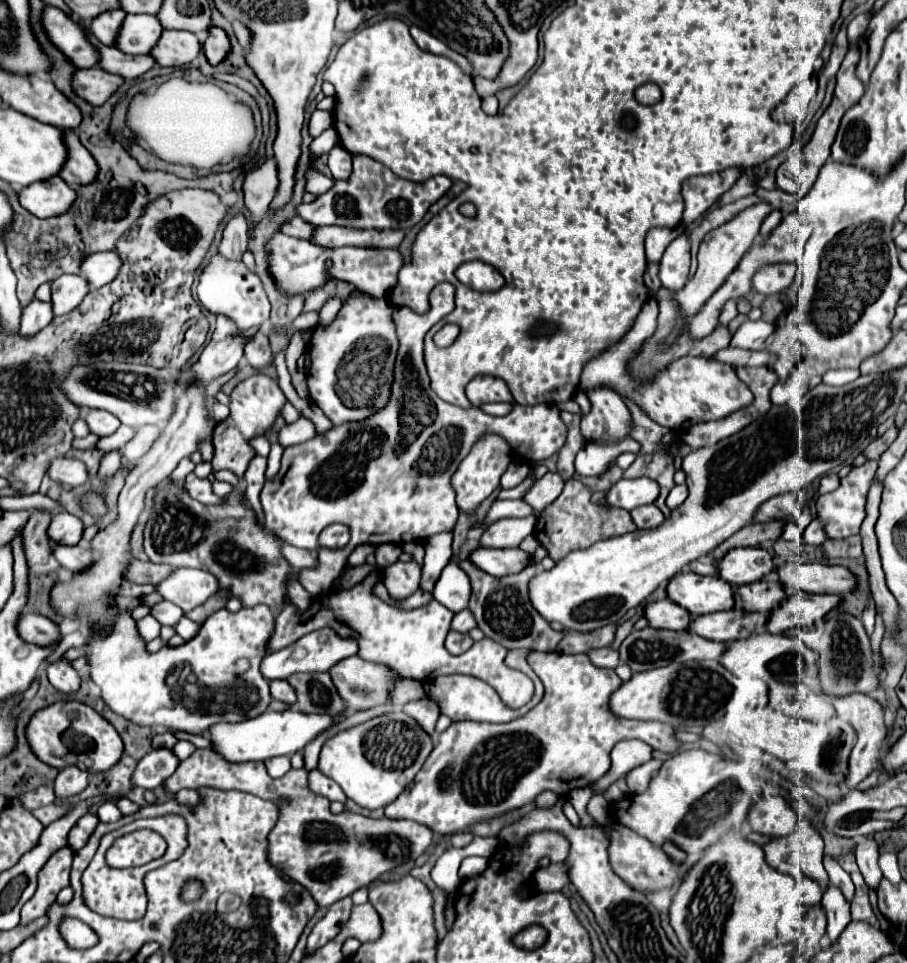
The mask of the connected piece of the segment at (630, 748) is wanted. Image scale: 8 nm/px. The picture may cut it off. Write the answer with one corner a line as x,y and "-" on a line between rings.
621,740
615,744
611,752
611,768
601,779
589,787
594,794
603,793
613,782
617,782
621,776
631,772
633,768
649,762
653,758
653,748
643,740

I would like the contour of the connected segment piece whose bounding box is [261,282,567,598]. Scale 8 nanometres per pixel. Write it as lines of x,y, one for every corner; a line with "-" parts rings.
443,282
433,288
429,298
431,310
427,314
417,314
407,306
395,308
399,360
387,408
367,422
333,426
327,434
285,448
279,474
271,482
265,482
261,490
265,530
283,544
317,550
317,536
325,526
333,522
349,526
349,546
341,550
317,550
317,566
297,572
301,586
315,598
331,590
349,554
365,542
371,546
377,542
425,542
433,534
453,532
459,510
449,480
459,460
465,458
483,434
501,436
511,446
515,458
525,462
551,458
567,440
567,426
555,406
515,404
507,416
489,416
479,408
457,408
433,394
423,362
423,338
435,322
453,310
453,294
455,288

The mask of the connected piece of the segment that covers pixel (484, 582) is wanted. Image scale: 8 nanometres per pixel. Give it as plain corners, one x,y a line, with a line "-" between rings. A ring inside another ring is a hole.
477,538
467,540
467,542
461,546
461,556
459,556
459,560
455,560
455,562
459,562
459,566
463,566
463,570
465,570
467,576
471,578
471,588
473,588
473,592
471,592
471,600
469,600
469,610
473,612
473,616
475,616
475,620
477,620
477,628
481,628
487,638
495,640
497,644
505,646
507,650
525,648
525,650
553,652
553,650
557,648
557,644
559,644
559,640
561,640
563,634
561,634
561,632
555,632
555,630
549,626
549,622
545,622
545,620
535,612
535,608
531,606
531,602
529,602
529,598
527,598
527,582
529,582
541,568
535,564
535,566
527,566
527,568
521,570
519,574
511,574
511,576
505,576
505,578
495,578
495,576
491,576
491,574
487,574
487,572
483,572
483,570
479,570
479,568
469,560
471,552
473,552
477,546
479,546
479,540
477,540

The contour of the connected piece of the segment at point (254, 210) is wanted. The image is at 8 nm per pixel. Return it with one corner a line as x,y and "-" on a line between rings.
265,160
257,170
249,172
243,184
245,206
251,212
251,224
259,226
271,200
277,194
277,166
275,160

